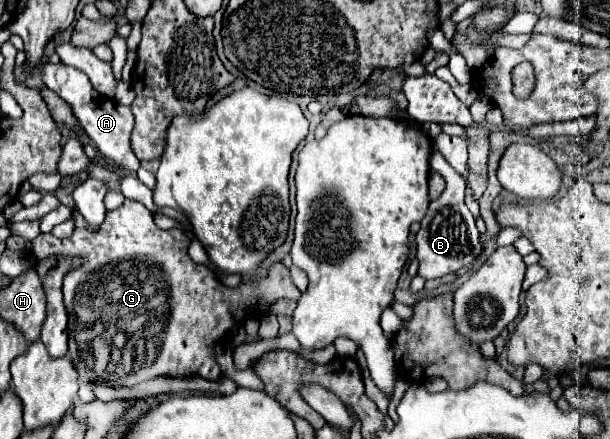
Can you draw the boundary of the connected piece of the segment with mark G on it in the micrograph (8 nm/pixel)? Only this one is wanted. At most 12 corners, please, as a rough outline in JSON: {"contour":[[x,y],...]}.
{"contour":[[136,200],[96,234],[32,240],[64,276],[70,358],[116,388],[218,380],[256,298],[302,296],[282,262],[224,286]]}

